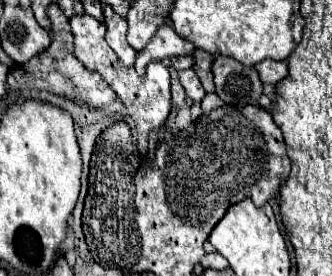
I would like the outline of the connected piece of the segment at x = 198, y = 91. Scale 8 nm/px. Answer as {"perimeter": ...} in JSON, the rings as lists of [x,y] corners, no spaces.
{"perimeter":[[[185,69],[185,71],[179,71],[179,79],[181,79],[181,85],[185,87],[187,95],[193,99],[193,101],[201,101],[205,97],[205,89],[197,77],[197,73],[193,69]]]}

